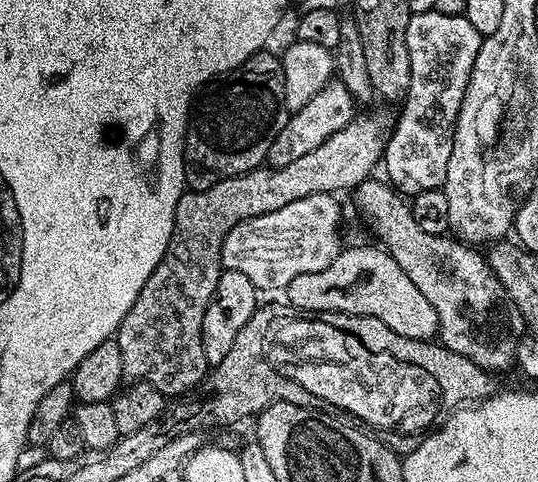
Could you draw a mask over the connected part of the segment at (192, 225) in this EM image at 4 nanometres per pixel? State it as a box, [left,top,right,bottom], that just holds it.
[116,113,392,398]

